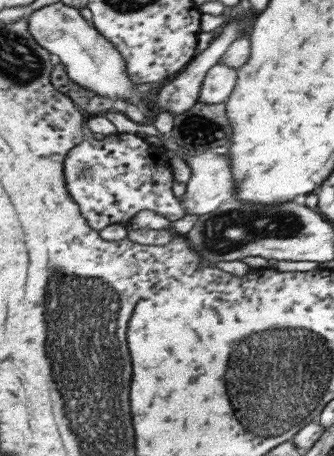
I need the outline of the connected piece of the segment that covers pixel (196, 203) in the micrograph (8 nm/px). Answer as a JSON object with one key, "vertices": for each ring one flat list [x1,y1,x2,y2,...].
{"vertices":[[211,151,199,156,185,157,191,165,192,176,182,196,187,215,203,216,217,208,225,199,234,197,235,184,230,176,226,155]]}

